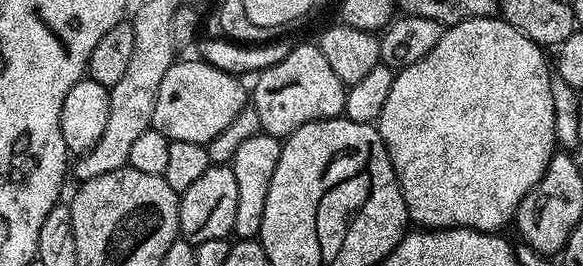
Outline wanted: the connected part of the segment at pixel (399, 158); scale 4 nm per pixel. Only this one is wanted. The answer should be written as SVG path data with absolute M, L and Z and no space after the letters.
M500 17L465 19L462 23L452 24L448 29L442 30L439 45L435 45L435 49L431 49L427 57L394 74L387 105L383 105L379 130L387 153L391 157L391 165L397 174L397 184L401 186L410 220L418 228L469 227L472 231L497 233L502 230L500 227L508 219L510 222L516 216L518 205L523 201L523 197L527 197L529 190L541 180L558 146L555 137L555 105L551 105L551 63L550 60L549 63L545 60L544 54L546 55L546 52L541 44L531 41L531 37L519 33L519 29L515 29Z

